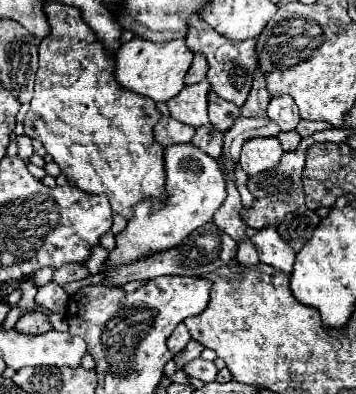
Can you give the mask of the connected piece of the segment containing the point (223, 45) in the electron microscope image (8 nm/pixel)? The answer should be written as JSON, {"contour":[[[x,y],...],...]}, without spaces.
{"contour":[[[193,16],[189,20],[189,32],[187,32],[187,46],[191,52],[203,54],[209,62],[209,72],[207,72],[207,82],[211,84],[211,92],[215,92],[219,98],[229,100],[237,106],[243,106],[249,90],[251,90],[251,82],[253,82],[253,74],[257,70],[257,56],[255,56],[255,38],[249,40],[229,40],[225,36],[221,36],[219,32],[215,32],[207,22],[199,20],[197,16]]]}

